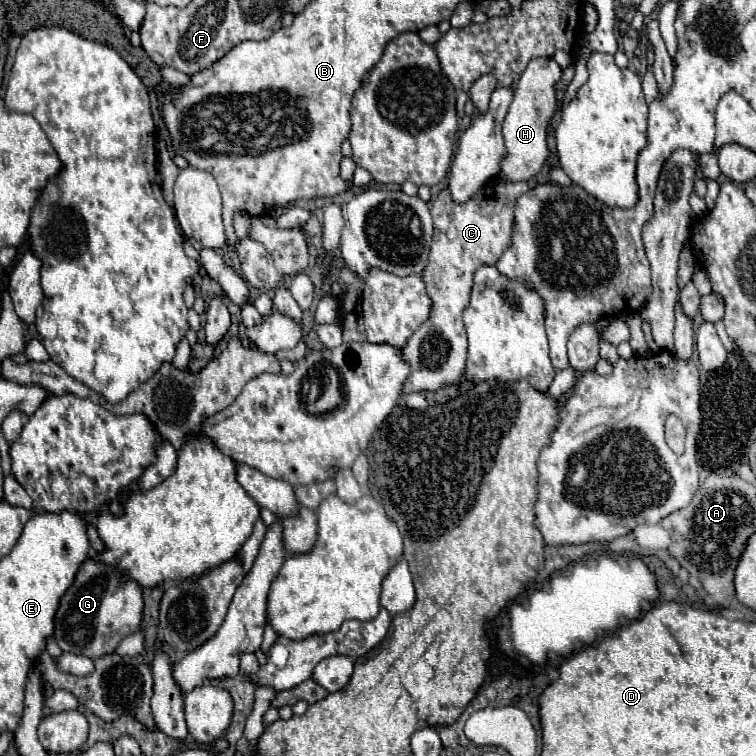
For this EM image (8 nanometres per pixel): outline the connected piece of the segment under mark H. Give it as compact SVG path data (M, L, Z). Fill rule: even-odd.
M532 59L524 73L520 75L518 83L514 85L514 99L510 103L510 109L506 113L502 135L506 145L506 157L500 163L500 179L508 183L516 181L528 181L540 173L548 159L548 147L546 147L546 125L552 119L556 111L556 93L554 83L560 79L562 69L554 63L554 59Z

